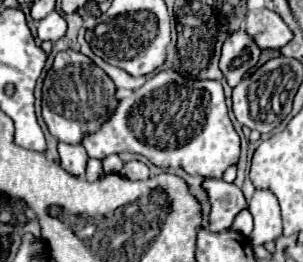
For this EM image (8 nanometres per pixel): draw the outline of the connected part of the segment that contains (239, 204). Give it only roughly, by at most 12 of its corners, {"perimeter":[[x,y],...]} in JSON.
{"perimeter":[[204,180],[210,196],[210,232],[230,228],[246,208],[242,190]]}

